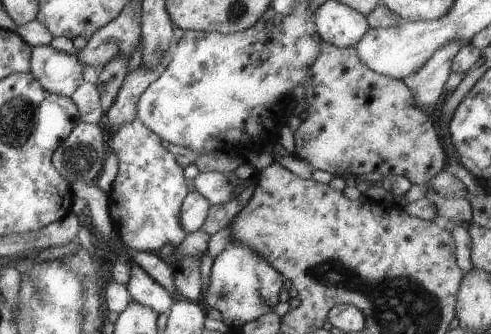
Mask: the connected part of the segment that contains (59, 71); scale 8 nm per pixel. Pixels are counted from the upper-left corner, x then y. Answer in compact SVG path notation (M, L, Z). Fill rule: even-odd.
M33 46L29 54L29 72L45 92L70 98L84 83L83 66L73 54L57 51L51 46Z

